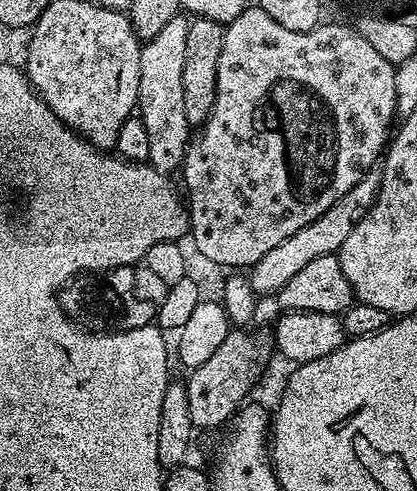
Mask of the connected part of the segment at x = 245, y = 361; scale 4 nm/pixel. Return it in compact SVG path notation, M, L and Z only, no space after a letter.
M253 328L230 329L227 340L197 370L188 375L185 382L187 405L191 411L194 427L209 430L212 426L224 427L241 409L253 385L261 378L269 357L274 357L275 342L265 334L256 334Z

